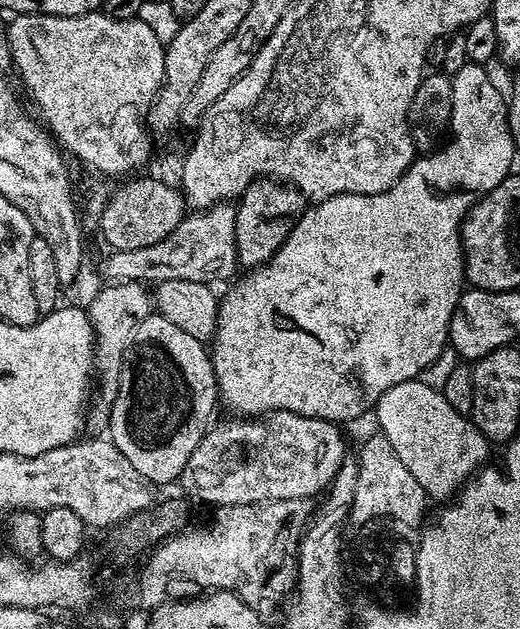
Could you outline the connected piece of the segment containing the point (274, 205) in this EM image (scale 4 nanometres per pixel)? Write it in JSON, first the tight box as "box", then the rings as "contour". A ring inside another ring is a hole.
{"box":[235,178,309,268],"contour":[[[257,178],[239,195],[235,206],[235,239],[237,240],[238,265],[243,268],[264,266],[285,244],[289,232],[309,205],[300,190],[269,178]]]}

